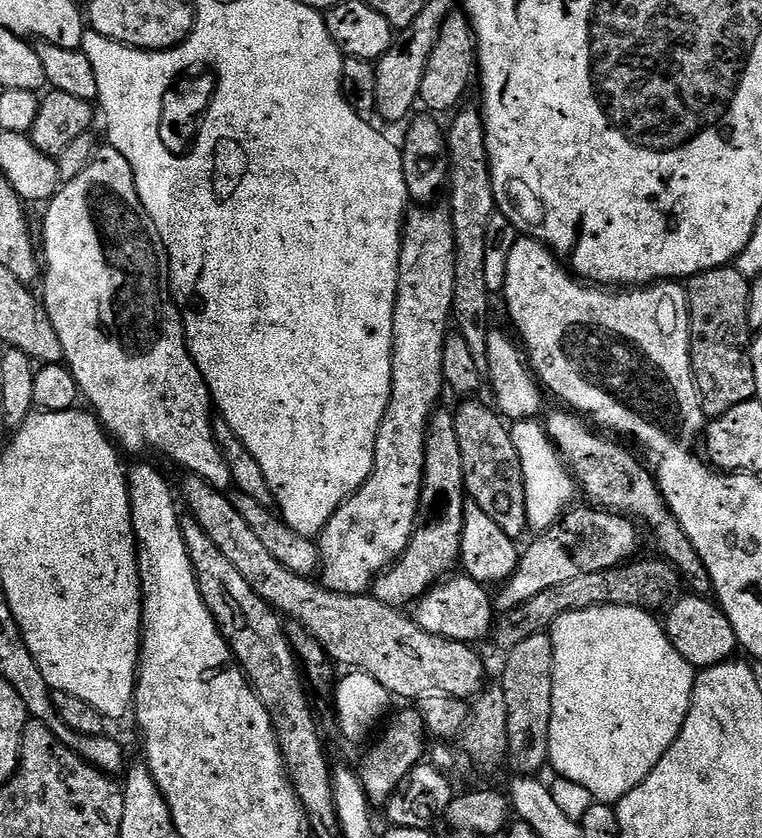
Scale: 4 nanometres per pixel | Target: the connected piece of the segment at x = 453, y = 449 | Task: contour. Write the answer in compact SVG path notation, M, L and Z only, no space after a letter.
M437 410L428 424L424 447L424 485L420 495L423 512L404 555L372 583L370 594L374 599L391 608L407 609L407 604L415 605L435 584L457 571L465 503L462 450L458 446L458 430L454 430L454 415L451 411Z

